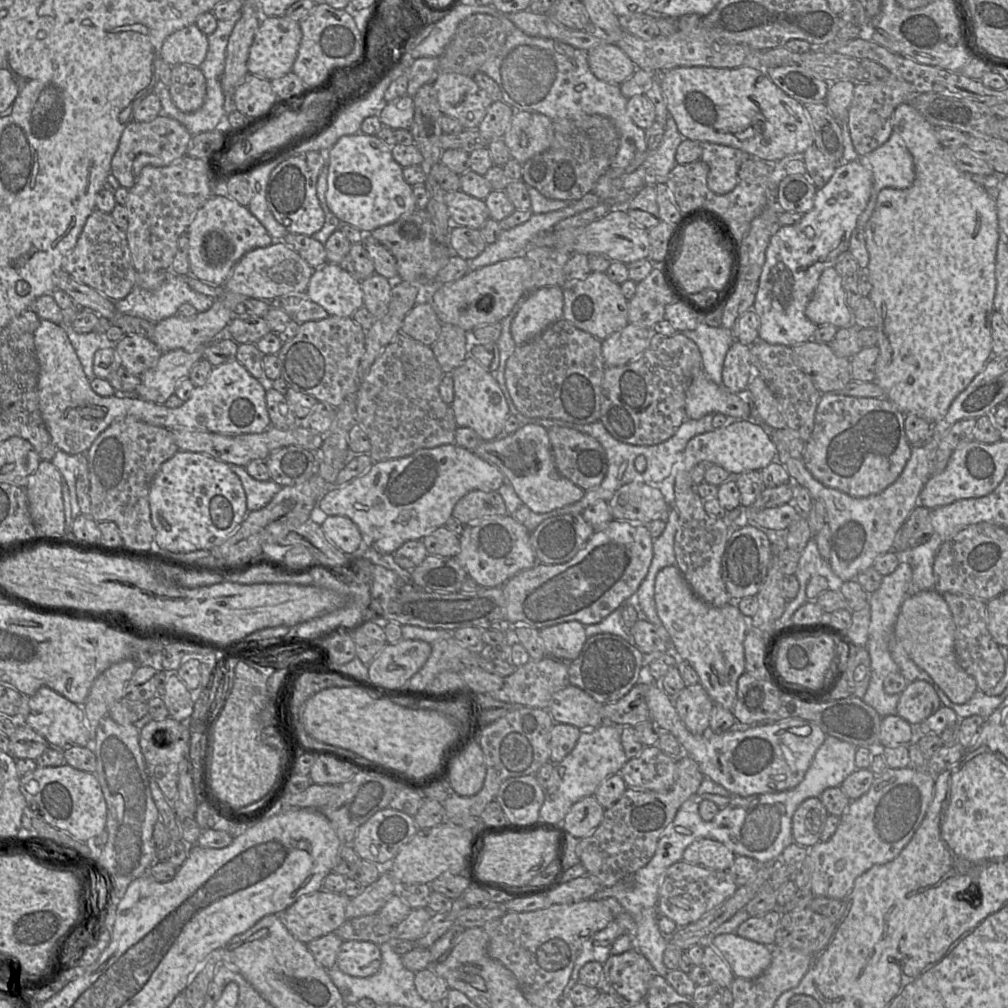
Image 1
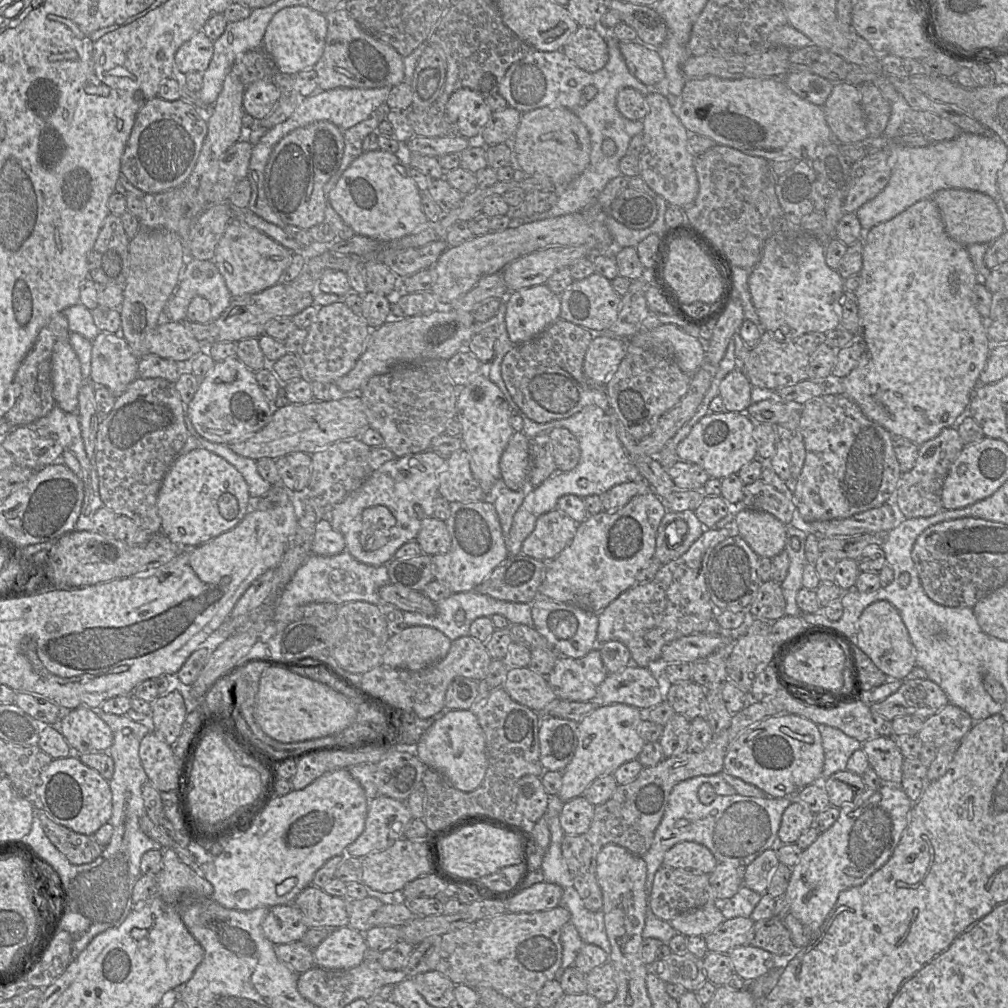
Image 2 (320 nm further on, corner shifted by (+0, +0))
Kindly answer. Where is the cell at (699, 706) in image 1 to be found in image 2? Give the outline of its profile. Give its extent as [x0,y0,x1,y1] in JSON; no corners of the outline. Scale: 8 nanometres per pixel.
[660,713,690,757]

